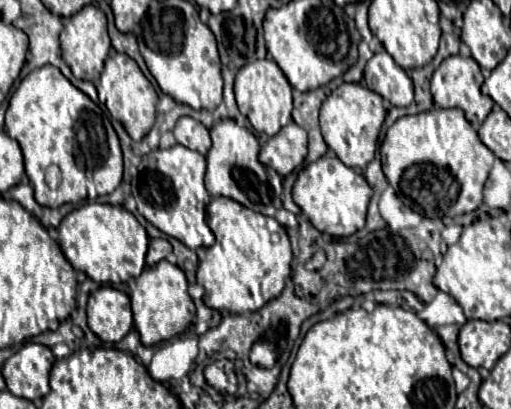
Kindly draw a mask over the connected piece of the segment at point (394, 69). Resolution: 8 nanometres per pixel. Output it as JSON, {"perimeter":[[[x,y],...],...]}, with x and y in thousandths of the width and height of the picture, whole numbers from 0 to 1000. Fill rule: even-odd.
{"perimeter":[[[742,125],[722,144],[714,159],[710,200],[769,262],[793,262],[810,242],[810,210],[800,183],[757,125]]]}

